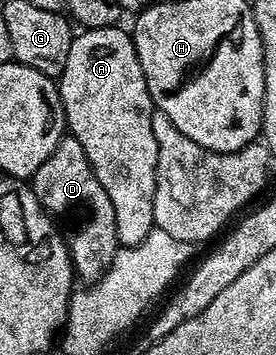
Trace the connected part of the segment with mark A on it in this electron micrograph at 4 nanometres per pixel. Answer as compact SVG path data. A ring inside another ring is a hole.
M121 25L83 29L82 35L71 41L64 72L57 79L69 137L80 140L84 156L88 156L96 172L96 180L100 180L104 192L108 192L108 200L112 200L112 208L116 208L119 247L138 245L154 230L154 193L158 175L156 136L152 136L152 116L156 113L154 101L144 80L144 68L140 68L140 56L136 56L131 31L122 29Z

